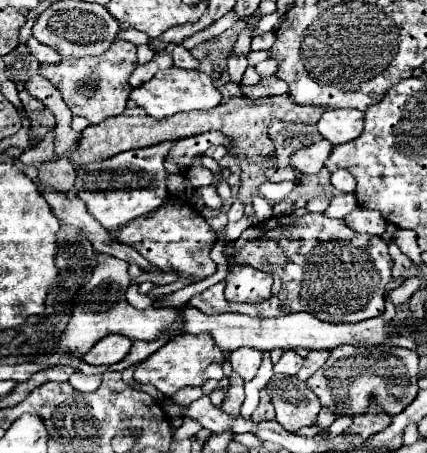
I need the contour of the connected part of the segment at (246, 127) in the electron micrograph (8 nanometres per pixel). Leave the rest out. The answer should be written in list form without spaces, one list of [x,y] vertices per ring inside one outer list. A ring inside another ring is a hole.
[[[280,94],[280,96],[270,96],[270,98],[260,98],[260,100],[248,100],[248,98],[230,98],[224,104],[218,104],[212,110],[198,110],[198,112],[182,112],[164,120],[154,120],[148,114],[144,114],[142,108],[126,108],[122,114],[104,120],[102,124],[96,126],[88,126],[86,130],[82,130],[80,140],[76,142],[74,152],[68,156],[72,166],[88,166],[96,160],[106,160],[114,154],[120,154],[124,150],[132,150],[132,148],[144,148],[144,146],[152,146],[164,140],[174,140],[174,138],[186,138],[186,136],[194,136],[200,132],[208,132],[208,130],[220,130],[222,134],[230,136],[234,140],[234,144],[230,146],[230,150],[234,154],[244,154],[248,158],[260,156],[260,160],[264,156],[268,156],[272,152],[272,144],[270,138],[266,138],[266,128],[270,124],[272,118],[282,118],[282,120],[292,120],[292,122],[304,122],[304,124],[316,124],[320,114],[324,112],[324,108],[314,108],[314,106],[298,106],[292,104],[288,94]]]

